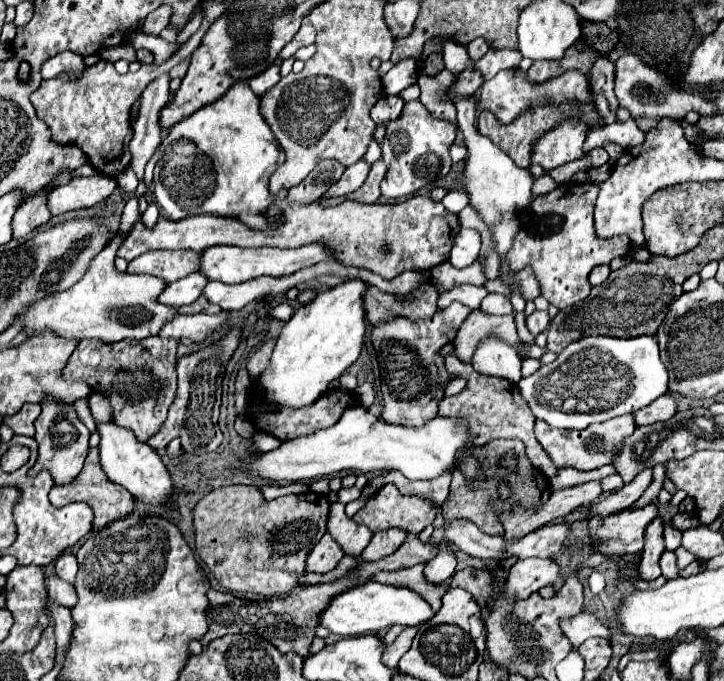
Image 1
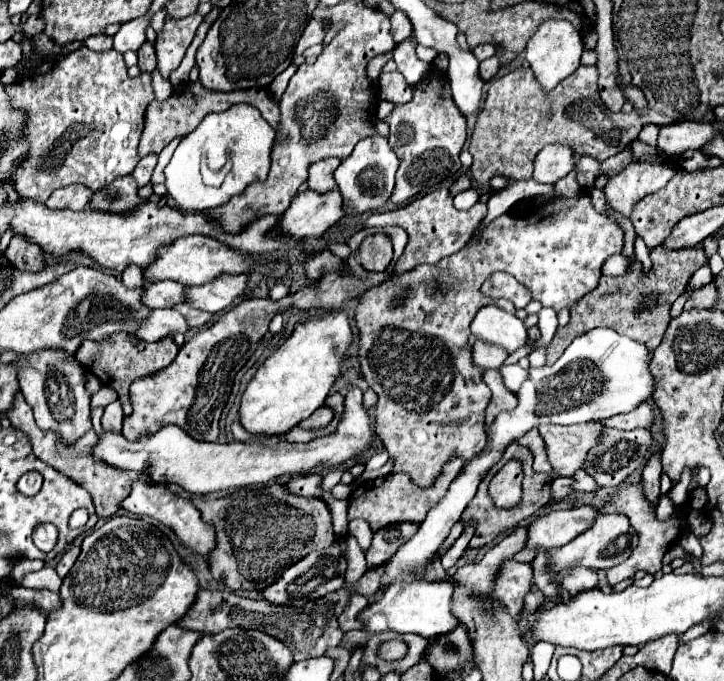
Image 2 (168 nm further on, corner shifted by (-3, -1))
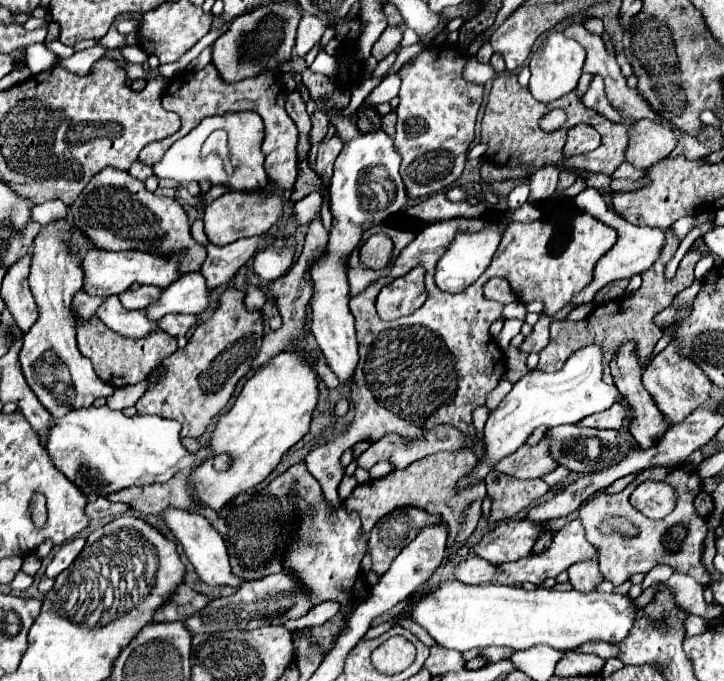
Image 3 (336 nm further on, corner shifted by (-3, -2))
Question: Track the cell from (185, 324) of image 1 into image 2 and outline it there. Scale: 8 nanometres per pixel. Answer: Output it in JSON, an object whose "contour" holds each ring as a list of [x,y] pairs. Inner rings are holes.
{"contour":[[[154,309],[148,315],[148,319],[144,319],[142,325],[136,329],[136,337],[146,343],[152,343],[164,337],[172,337],[174,333],[186,333],[186,331],[188,325],[176,309]]]}

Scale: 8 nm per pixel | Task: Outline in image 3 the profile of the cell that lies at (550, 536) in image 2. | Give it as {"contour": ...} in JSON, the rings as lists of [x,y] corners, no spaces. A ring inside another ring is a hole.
{"contour":[[[532,520],[502,522],[474,546],[474,552],[486,558],[488,562],[496,564],[520,560],[532,552],[532,546],[546,530],[548,526],[544,522]]]}

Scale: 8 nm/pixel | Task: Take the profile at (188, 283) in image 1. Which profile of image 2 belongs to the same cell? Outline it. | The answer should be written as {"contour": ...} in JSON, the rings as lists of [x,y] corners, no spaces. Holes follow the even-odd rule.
{"contour":[[[158,281],[144,287],[142,303],[150,309],[158,307],[174,307],[184,301],[184,287],[176,285],[176,281]]]}

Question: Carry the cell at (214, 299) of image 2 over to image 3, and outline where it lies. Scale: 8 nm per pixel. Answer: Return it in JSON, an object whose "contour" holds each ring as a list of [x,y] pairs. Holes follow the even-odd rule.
{"contour":[[[200,272],[184,274],[178,282],[164,288],[160,300],[148,306],[148,318],[160,320],[164,314],[202,314],[210,306],[212,290],[206,286],[206,278]]]}

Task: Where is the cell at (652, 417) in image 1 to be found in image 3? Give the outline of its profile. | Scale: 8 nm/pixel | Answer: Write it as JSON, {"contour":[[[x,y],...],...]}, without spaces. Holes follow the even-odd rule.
{"contour":[[[614,404],[612,408],[592,414],[588,418],[584,418],[580,422],[580,426],[588,426],[588,428],[620,428],[628,418],[628,410],[620,404]]]}

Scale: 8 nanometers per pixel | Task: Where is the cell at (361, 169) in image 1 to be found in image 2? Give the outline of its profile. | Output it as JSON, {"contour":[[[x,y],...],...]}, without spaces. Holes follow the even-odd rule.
{"contour":[[[308,189],[294,197],[288,211],[280,217],[276,231],[296,239],[324,237],[324,233],[342,217],[342,197],[338,189],[328,193],[316,193]]]}

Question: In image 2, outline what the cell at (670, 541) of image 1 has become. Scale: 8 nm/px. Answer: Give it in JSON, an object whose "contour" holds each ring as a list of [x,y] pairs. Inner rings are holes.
{"contour":[[[670,491],[668,493],[662,493],[660,495],[660,503],[658,503],[658,517],[660,519],[668,519],[672,511],[674,511],[674,503],[670,499]]]}

